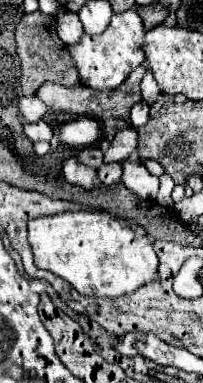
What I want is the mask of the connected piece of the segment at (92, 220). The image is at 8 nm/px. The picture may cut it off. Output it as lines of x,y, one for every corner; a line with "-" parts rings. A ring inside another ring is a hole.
65,211
59,215
37,217
29,221
29,243
35,255
35,265
63,277
81,295
119,299
137,291
139,287
159,281
159,257
147,237
137,239
129,227
123,227
113,215
105,211

